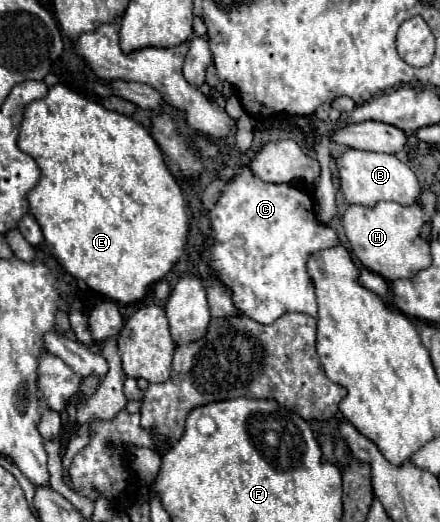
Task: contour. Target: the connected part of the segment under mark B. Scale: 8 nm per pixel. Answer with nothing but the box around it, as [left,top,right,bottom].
[335,151,421,207]

